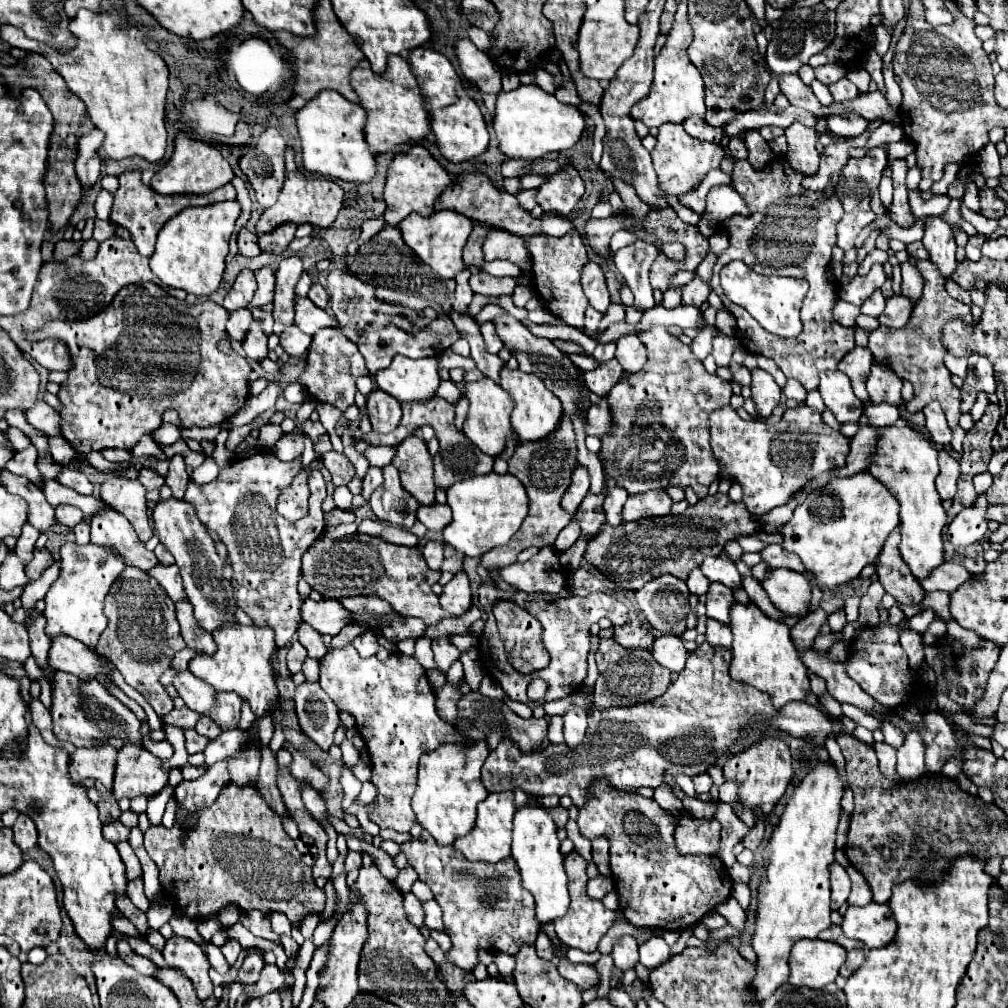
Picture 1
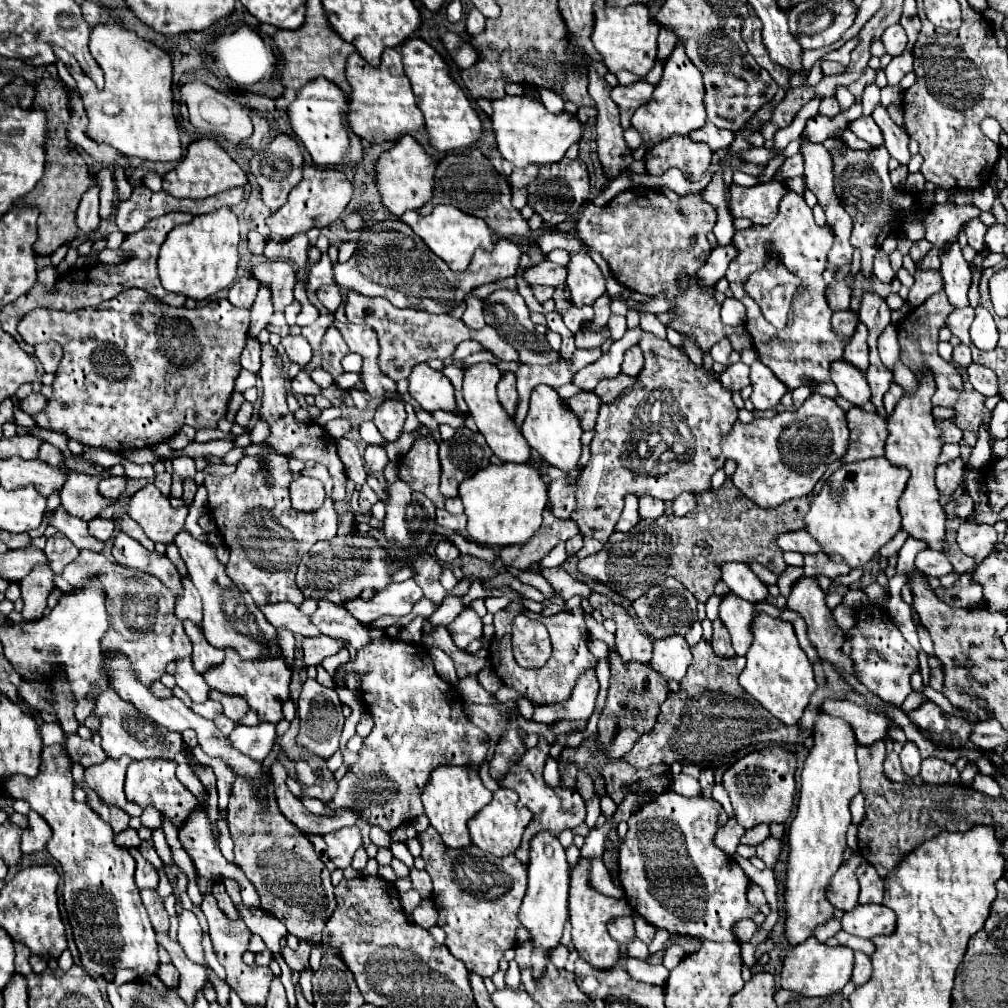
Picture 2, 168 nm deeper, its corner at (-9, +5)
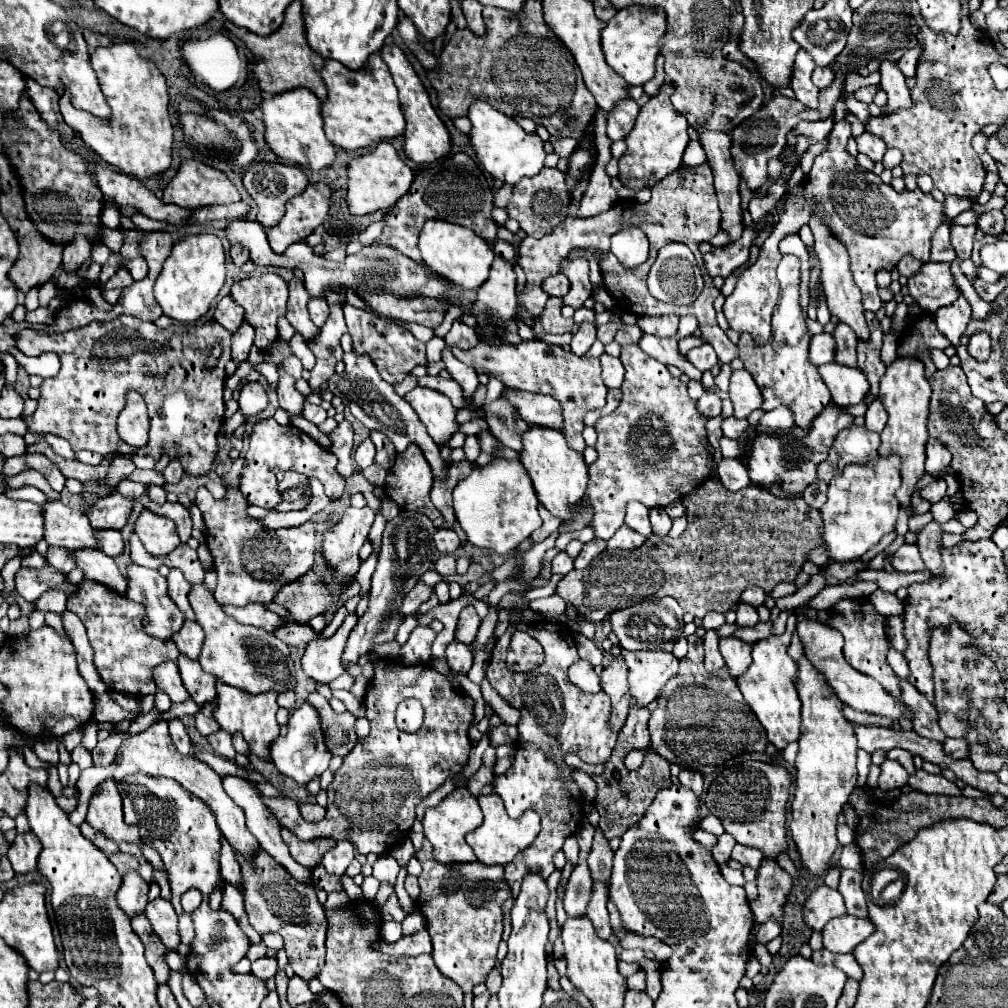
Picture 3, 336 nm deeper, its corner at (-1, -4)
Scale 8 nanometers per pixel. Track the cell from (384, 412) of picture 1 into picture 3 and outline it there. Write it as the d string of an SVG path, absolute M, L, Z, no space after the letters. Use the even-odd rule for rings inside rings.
M371 432L371 440L377 448L377 454L375 454L375 464L379 464L381 468L385 470L391 470L391 464L395 462L395 456L397 456L397 450L395 446L387 440L387 436L383 436L381 432Z

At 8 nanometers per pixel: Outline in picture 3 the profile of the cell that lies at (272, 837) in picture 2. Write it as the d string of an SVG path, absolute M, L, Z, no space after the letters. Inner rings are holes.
M259 852L259 860L255 860L255 868L249 864L243 864L243 856L237 856L241 864L241 874L245 880L245 910L249 916L251 926L263 936L267 932L277 932L285 940L285 950L289 956L289 964L293 972L305 980L311 982L317 978L319 970L325 964L325 910L317 902L317 888L307 888L301 884L295 884L271 856L265 852Z

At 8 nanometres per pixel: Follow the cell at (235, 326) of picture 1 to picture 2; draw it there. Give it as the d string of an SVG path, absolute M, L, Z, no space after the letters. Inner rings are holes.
M247 337L247 343L241 353L241 365L243 369L257 373L261 367L261 343L255 337Z

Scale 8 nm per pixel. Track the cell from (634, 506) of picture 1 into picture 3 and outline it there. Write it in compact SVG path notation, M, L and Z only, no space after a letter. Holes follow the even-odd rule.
M631 502L627 506L627 516L625 516L625 524L635 530L637 534L643 536L651 536L651 524L649 524L649 510L639 504L639 502Z

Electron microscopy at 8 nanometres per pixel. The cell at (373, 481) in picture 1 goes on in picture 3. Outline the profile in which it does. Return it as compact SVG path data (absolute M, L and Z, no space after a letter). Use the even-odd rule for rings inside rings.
M367 438L367 440L363 440L363 442L357 446L357 452L355 452L355 462L357 462L359 470L371 466L371 464L373 464L373 458L375 458L375 446L373 446L373 442Z

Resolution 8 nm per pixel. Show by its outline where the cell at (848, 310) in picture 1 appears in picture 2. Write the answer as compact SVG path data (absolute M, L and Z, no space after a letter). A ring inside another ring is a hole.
M847 309L847 311L835 311L831 323L833 323L833 329L837 333L841 333L843 337L851 337L855 333L857 323L859 323L859 315L855 311L851 311L851 309Z

